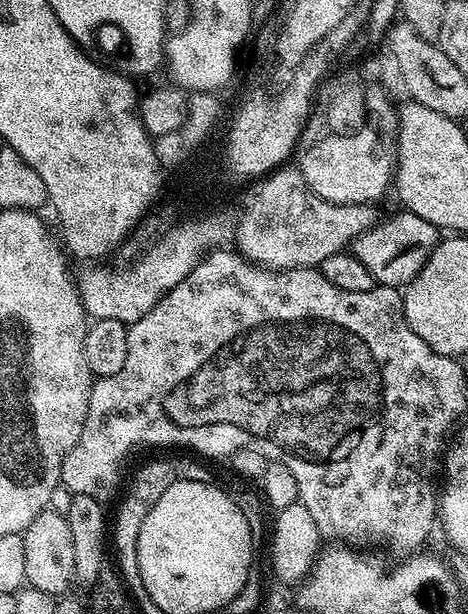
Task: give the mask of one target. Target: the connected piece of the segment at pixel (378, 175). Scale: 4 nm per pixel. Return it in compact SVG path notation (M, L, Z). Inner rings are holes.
M390 100L381 103L379 114L371 122L371 129L363 129L359 137L347 137L342 140L328 140L326 137L313 147L302 150L303 162L297 165L300 173L307 181L307 186L321 199L332 201L338 205L370 205L379 203L393 185L393 170L397 165L397 109Z

